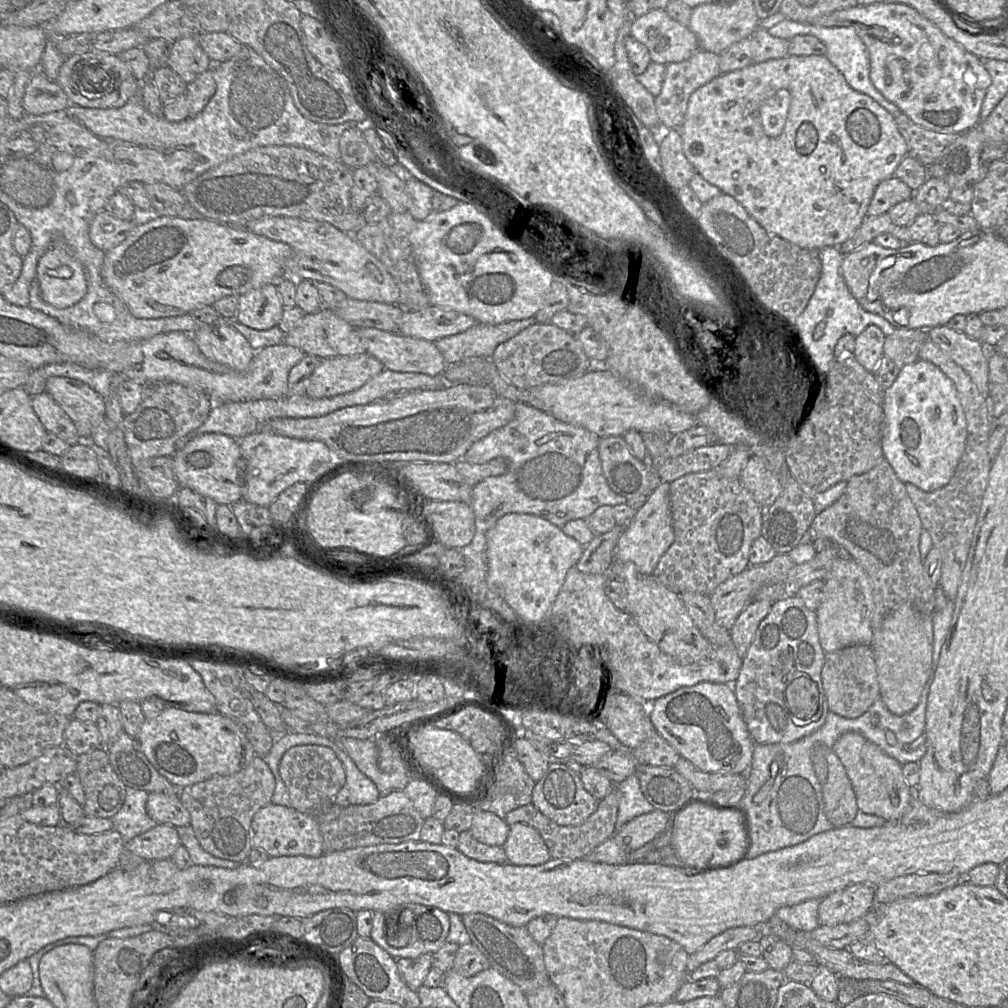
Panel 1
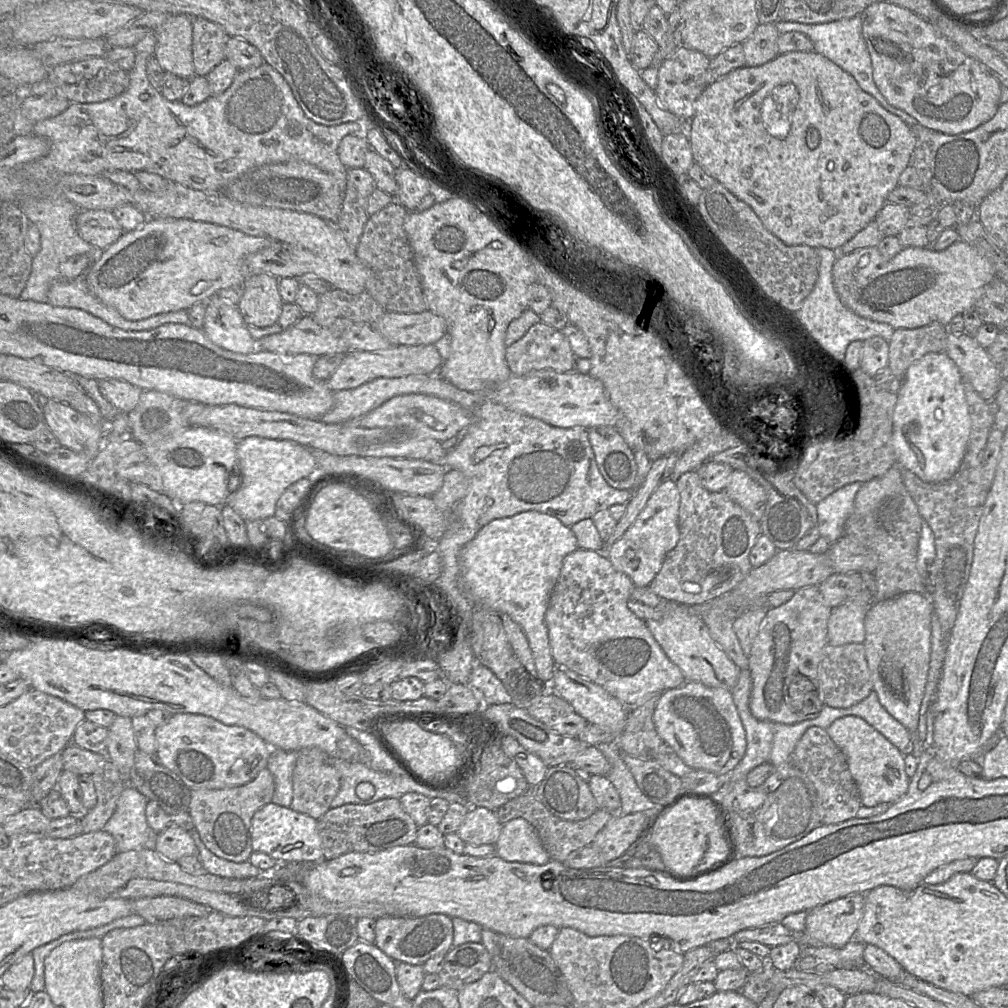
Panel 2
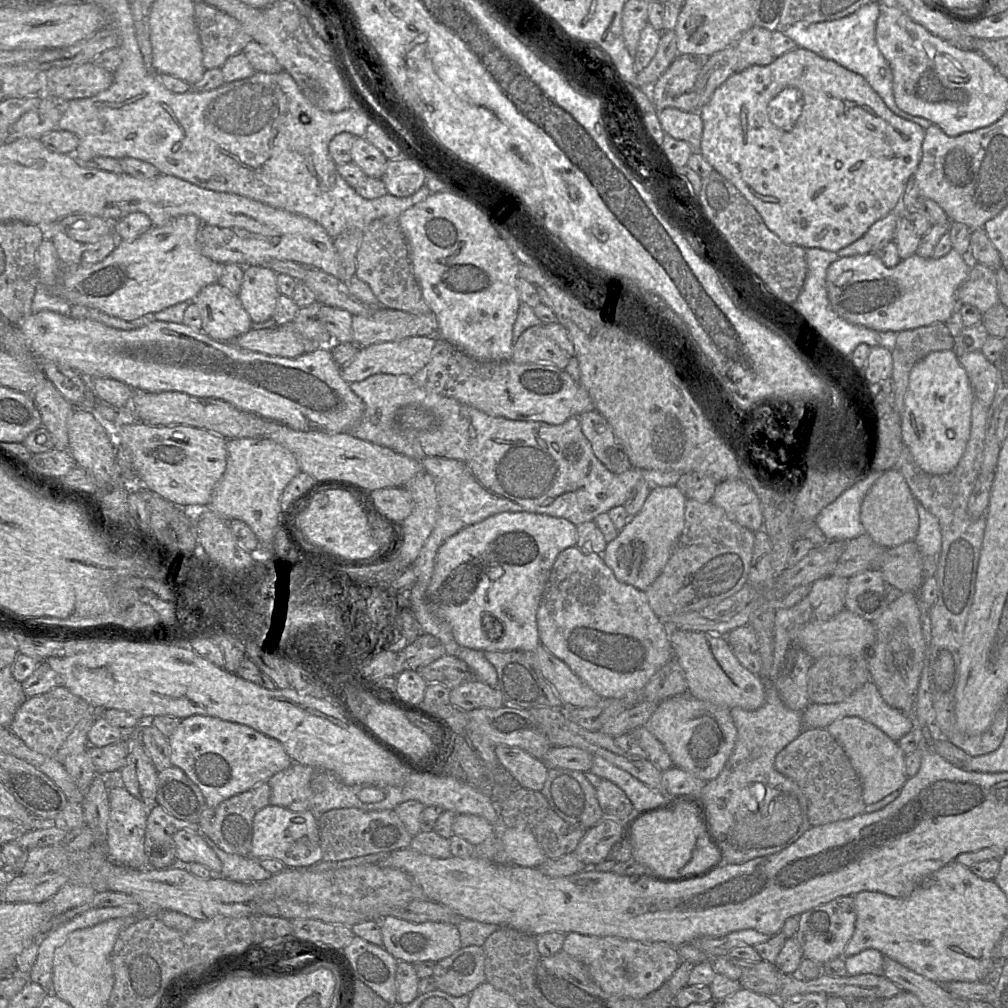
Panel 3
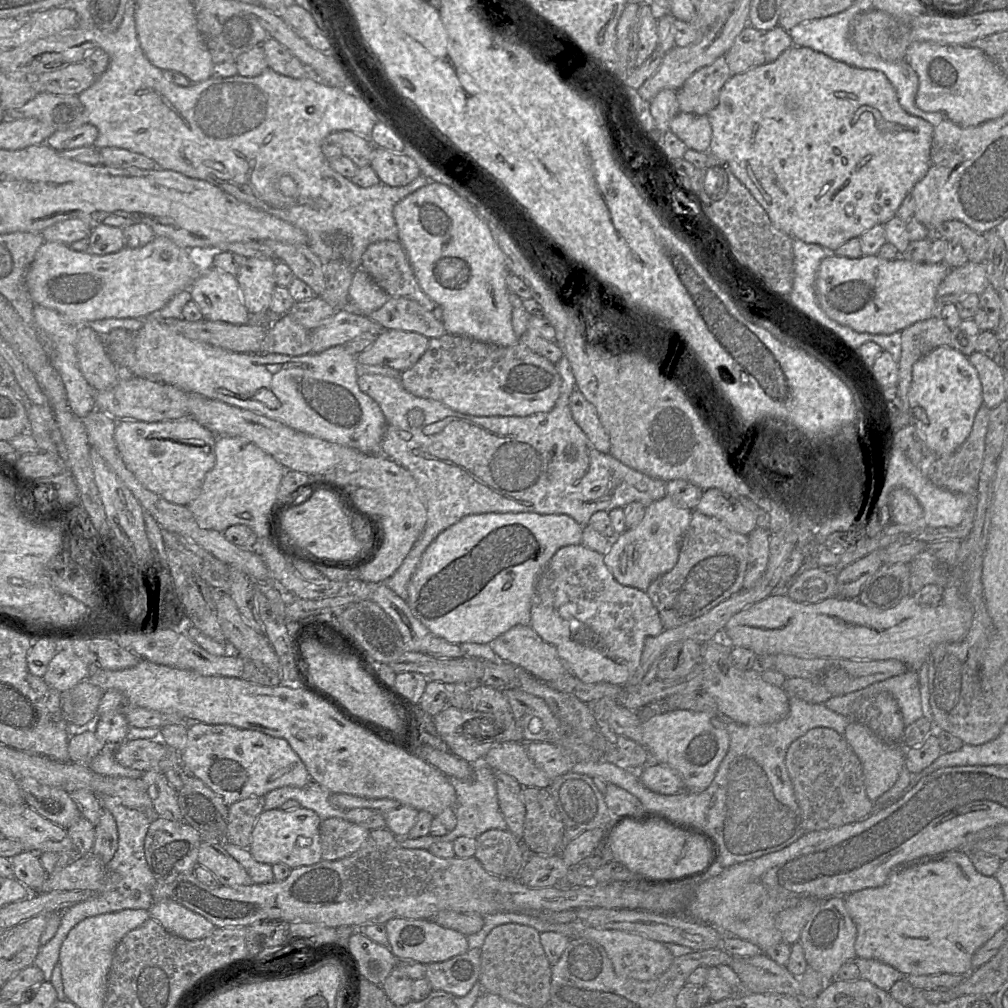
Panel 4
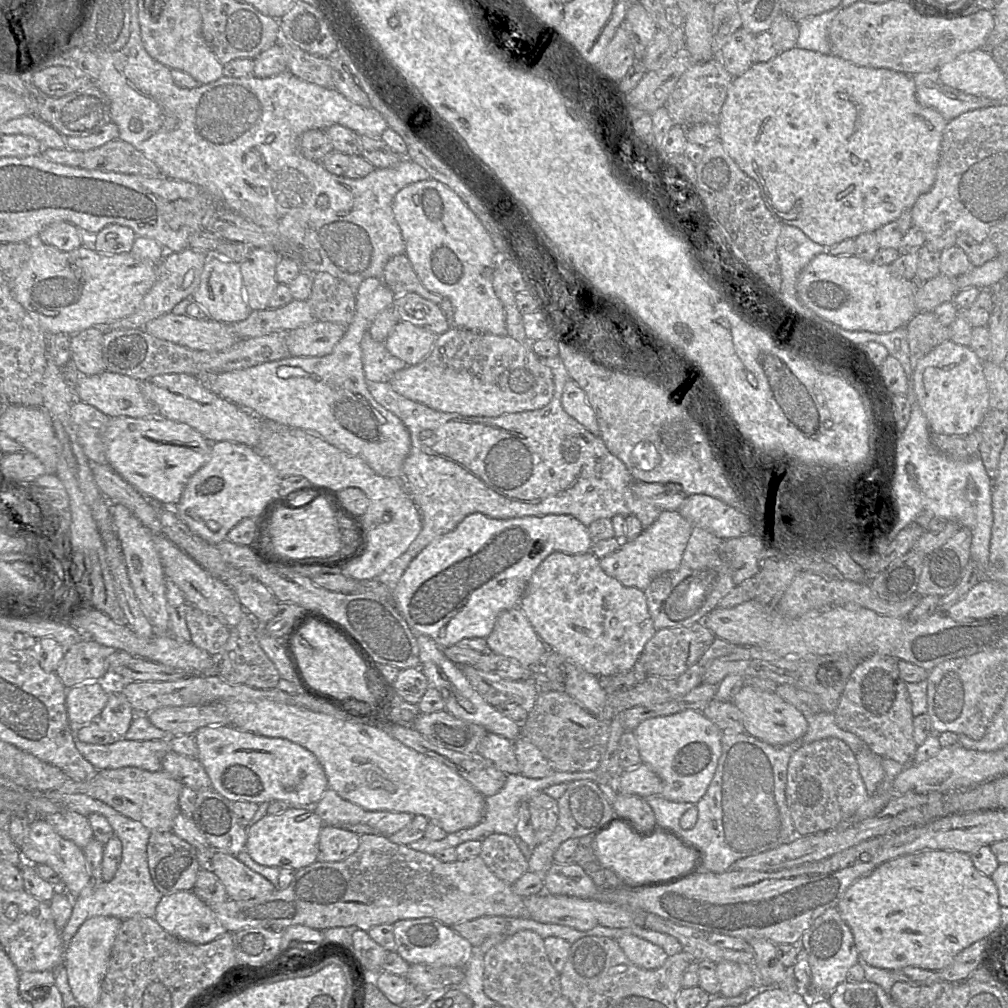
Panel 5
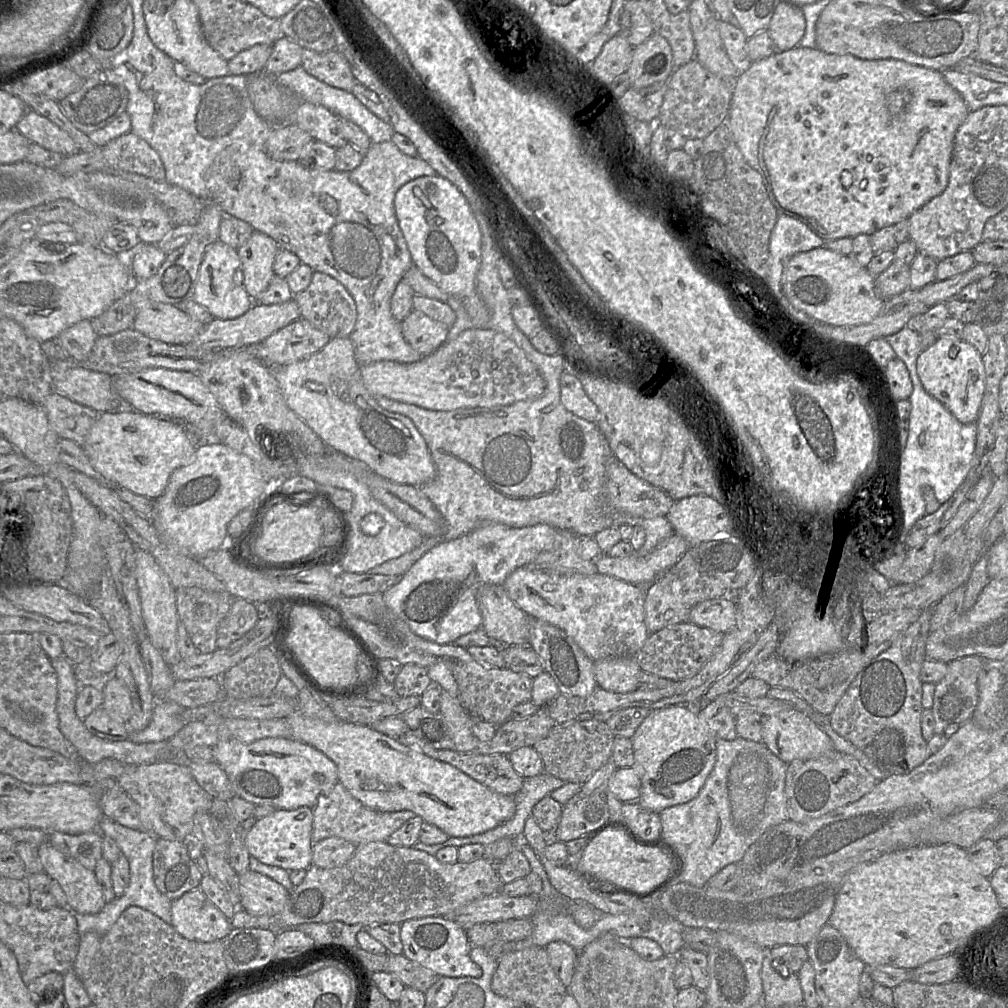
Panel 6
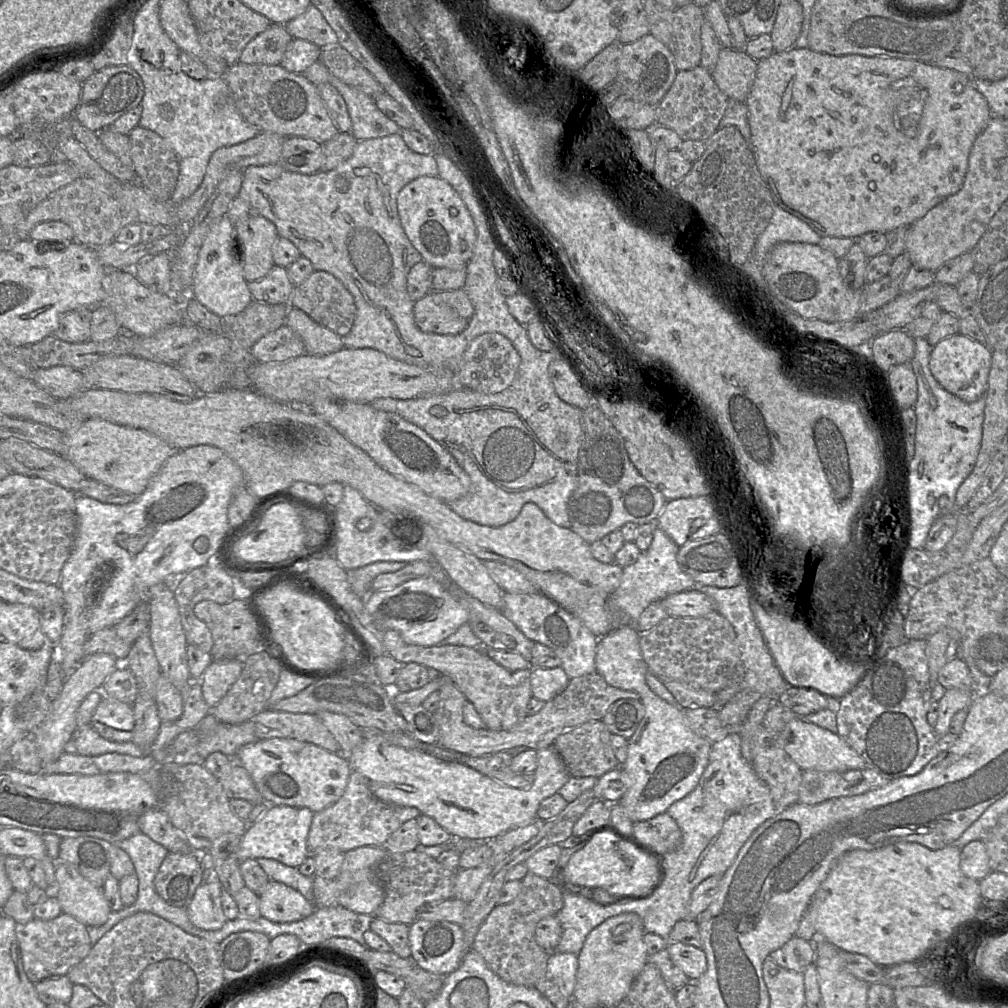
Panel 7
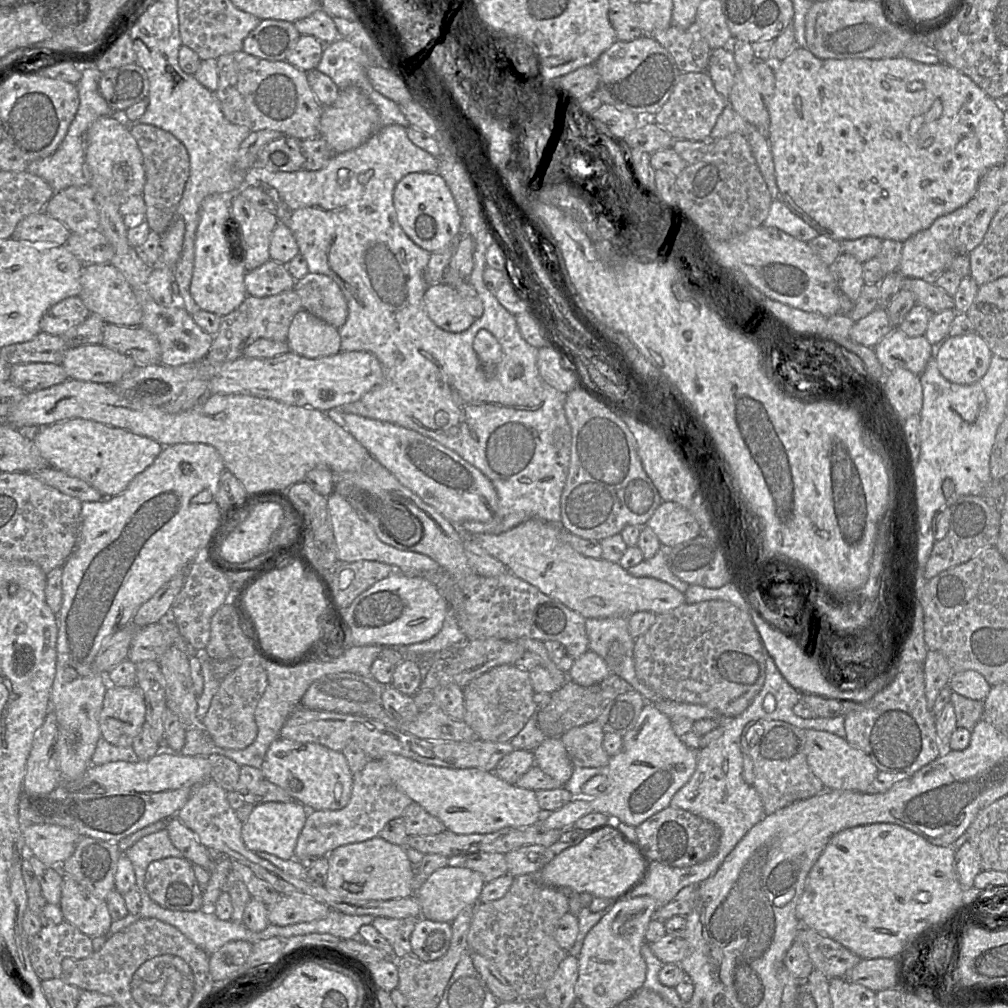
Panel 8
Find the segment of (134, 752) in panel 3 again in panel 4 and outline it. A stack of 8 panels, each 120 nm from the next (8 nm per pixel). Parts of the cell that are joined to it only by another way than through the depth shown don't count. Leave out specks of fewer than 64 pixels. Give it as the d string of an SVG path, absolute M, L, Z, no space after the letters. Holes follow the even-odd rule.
M145 771L140 778L146 784L152 807L158 816L171 821L183 821L177 802L177 792L170 786L163 773Z

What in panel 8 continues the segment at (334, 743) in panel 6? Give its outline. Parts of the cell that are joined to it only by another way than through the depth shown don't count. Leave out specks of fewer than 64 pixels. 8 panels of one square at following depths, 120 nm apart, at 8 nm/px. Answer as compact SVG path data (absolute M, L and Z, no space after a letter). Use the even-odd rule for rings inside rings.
M559 737L546 738L533 750L533 756L535 765L562 785L570 779L574 766ZM387 754L380 760L401 791L454 833L488 834L506 827L531 826L539 821L541 809L535 791L508 784L494 772L426 765L398 754Z

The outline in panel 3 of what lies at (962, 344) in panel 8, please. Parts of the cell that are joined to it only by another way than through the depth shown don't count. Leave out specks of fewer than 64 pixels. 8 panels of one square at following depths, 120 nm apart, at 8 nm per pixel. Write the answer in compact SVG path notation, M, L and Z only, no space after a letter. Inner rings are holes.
M954 350L931 352L911 369L901 418L902 441L926 473L951 472L963 456L971 432L975 394Z

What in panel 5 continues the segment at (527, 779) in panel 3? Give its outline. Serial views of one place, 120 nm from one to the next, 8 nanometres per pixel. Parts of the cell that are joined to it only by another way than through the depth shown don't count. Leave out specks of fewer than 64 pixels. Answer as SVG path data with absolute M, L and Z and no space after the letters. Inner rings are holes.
M488 732L478 746L478 752L506 774L520 774L514 743L507 738Z

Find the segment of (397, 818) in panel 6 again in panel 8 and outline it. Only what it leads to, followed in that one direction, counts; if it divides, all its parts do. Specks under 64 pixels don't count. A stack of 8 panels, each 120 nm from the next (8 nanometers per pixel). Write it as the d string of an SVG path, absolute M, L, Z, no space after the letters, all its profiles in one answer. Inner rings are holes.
M368 760L360 772L353 774L351 798L344 808L308 812L296 843L294 858L300 861L310 856L327 856L337 847L377 837L389 821L401 818L412 802L412 799L394 784L381 760Z

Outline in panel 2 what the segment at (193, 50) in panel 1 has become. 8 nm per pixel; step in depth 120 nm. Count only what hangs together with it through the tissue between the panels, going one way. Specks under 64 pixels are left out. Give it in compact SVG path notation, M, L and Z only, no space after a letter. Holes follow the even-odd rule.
M203 17L193 18L192 57L195 75L206 76L225 59L225 46L229 38L220 25Z

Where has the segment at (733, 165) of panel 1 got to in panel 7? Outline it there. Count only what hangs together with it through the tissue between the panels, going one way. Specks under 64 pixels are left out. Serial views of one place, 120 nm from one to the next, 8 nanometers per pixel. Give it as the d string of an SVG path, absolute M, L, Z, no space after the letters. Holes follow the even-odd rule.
M795 46L784 52L773 52L769 57L758 61L755 79L745 103L751 131L750 147L774 203L803 220L820 237L848 237L856 240L868 232L887 233L898 227L910 226L931 208L961 189L971 148L993 117L987 100L973 87L973 79L951 69L913 60L855 54L834 56Z

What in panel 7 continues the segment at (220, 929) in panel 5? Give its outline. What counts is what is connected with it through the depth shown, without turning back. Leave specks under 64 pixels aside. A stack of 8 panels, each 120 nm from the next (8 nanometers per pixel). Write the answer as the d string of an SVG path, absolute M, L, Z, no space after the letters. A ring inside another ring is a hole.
M203 867L203 883L198 886L187 906L190 922L202 930L219 930L225 924L226 917L221 907L222 885L213 873Z

